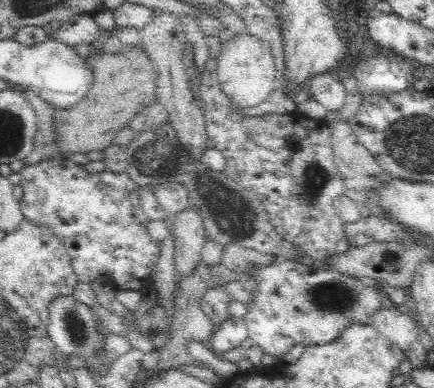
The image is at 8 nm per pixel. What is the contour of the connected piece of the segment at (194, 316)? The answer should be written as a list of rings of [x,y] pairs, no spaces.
[[[203,260],[196,266],[191,274],[187,276],[181,276],[177,279],[176,290],[173,293],[173,303],[175,307],[174,316],[172,318],[172,326],[170,327],[171,335],[170,339],[163,347],[158,349],[159,356],[161,356],[160,364],[158,369],[153,369],[152,372],[161,372],[169,368],[179,368],[183,364],[191,364],[194,360],[191,355],[187,352],[186,344],[189,341],[207,341],[211,335],[211,331],[215,325],[207,317],[207,314],[201,311],[199,308],[199,299],[203,297],[203,293],[211,287],[225,286],[228,282],[235,281],[238,279],[238,275],[241,274],[233,272],[233,270],[223,269],[222,266],[219,268],[209,268]]]

